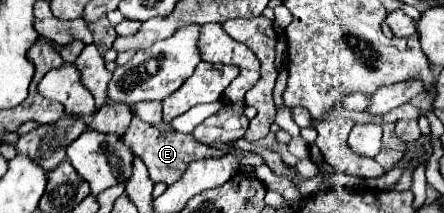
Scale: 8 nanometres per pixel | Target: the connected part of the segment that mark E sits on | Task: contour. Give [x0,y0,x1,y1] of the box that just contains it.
[124,115,226,185]

